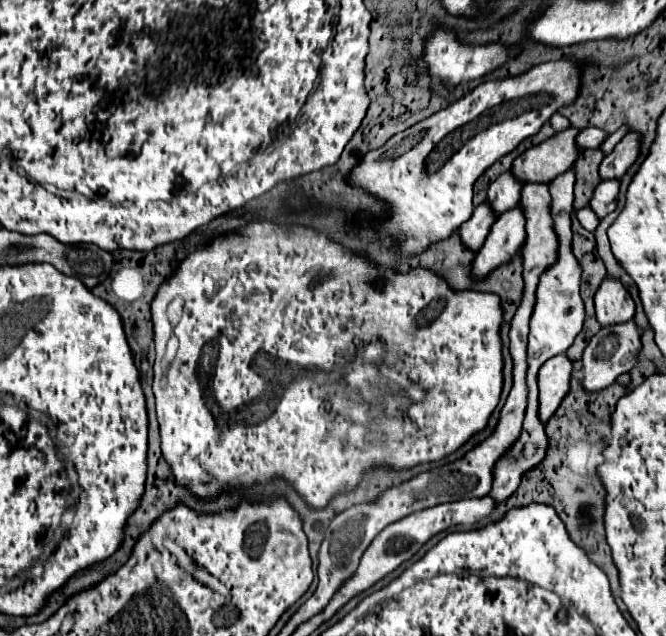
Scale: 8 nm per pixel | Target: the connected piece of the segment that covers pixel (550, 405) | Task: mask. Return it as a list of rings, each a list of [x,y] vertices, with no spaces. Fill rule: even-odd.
[[[555,355],[541,365],[537,375],[537,387],[539,387],[539,419],[543,425],[547,423],[547,419],[551,419],[561,399],[567,395],[569,377],[571,363],[565,355]]]

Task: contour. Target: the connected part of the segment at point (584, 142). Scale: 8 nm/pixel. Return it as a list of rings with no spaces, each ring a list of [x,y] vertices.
[[[587,127],[587,129],[581,129],[581,131],[577,133],[575,141],[577,141],[577,145],[579,145],[581,149],[591,149],[591,147],[599,147],[605,137],[607,137],[607,135],[605,135],[601,129],[595,129],[595,127],[589,129],[589,127]]]

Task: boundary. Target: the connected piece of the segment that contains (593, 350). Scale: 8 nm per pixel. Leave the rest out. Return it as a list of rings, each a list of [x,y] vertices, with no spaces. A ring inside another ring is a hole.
[[[633,321],[627,323],[619,323],[619,325],[611,325],[611,327],[601,327],[601,331],[589,341],[589,345],[583,351],[581,363],[583,363],[583,389],[585,391],[601,391],[605,387],[609,387],[611,383],[615,383],[617,375],[631,371],[637,363],[637,355],[641,349],[641,341],[639,341],[639,329],[635,327]]]

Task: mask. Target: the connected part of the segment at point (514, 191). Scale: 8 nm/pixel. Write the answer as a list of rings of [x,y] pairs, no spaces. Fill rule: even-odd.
[[[507,171],[499,175],[487,191],[487,203],[491,205],[491,211],[495,217],[499,217],[503,211],[509,211],[511,207],[517,207],[519,195],[521,195],[521,183]]]

